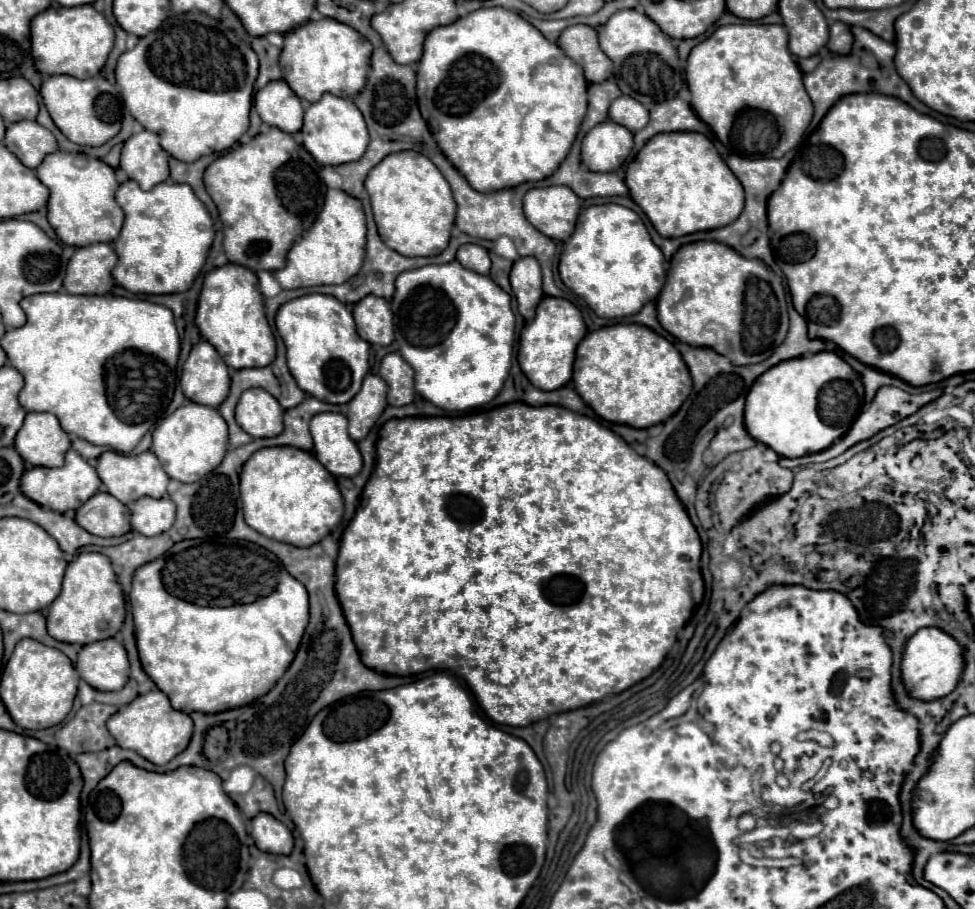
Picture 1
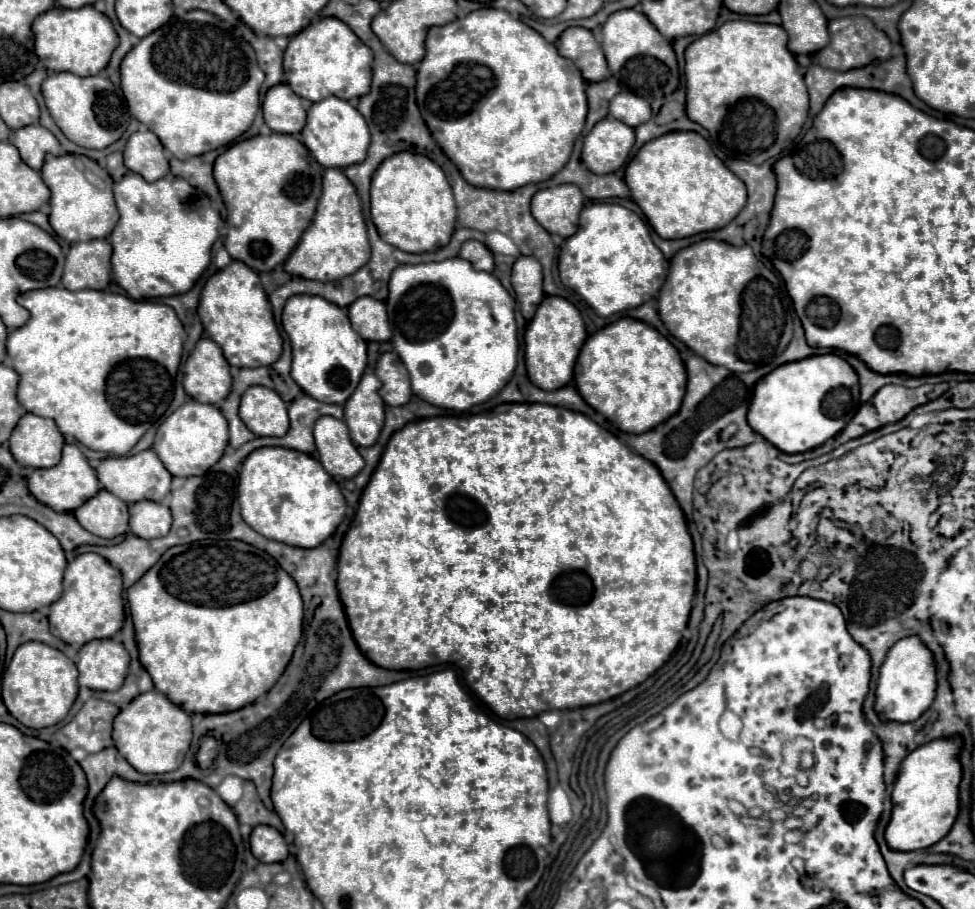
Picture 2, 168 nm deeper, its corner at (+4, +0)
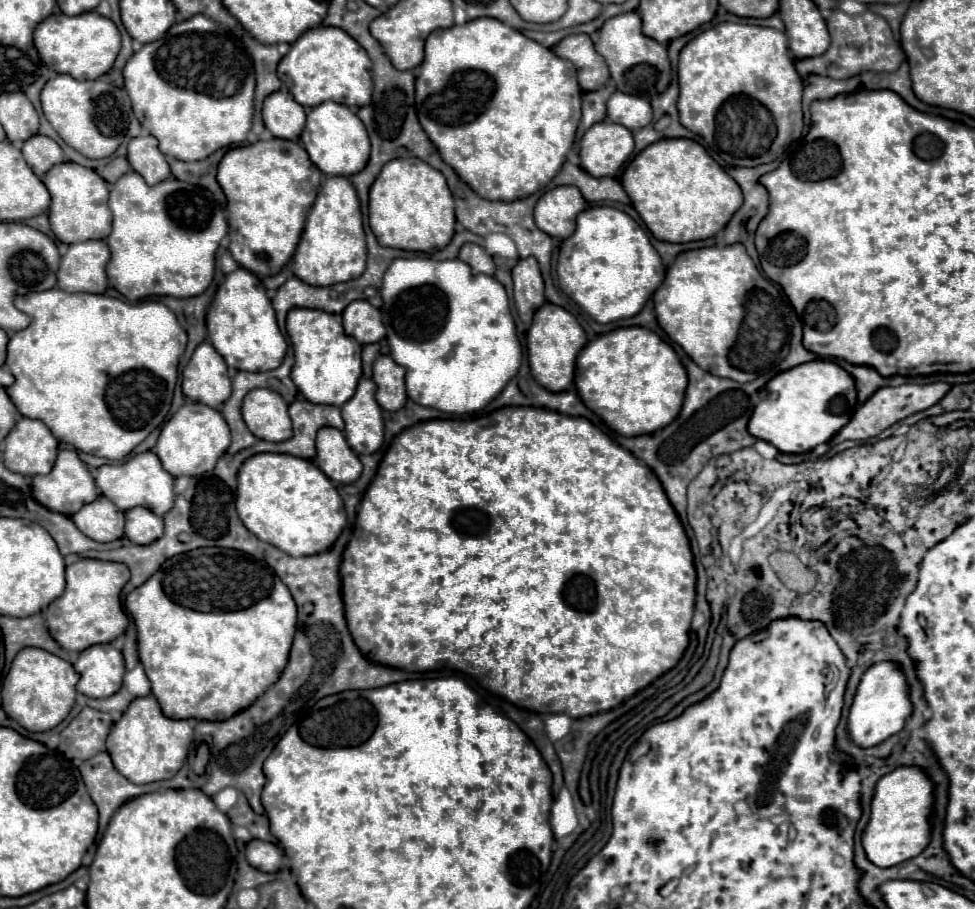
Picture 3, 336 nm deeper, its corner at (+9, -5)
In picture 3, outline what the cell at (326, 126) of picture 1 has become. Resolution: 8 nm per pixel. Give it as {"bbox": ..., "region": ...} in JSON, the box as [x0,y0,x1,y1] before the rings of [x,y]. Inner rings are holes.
{"bbox":[300,101,370,175],"region":[[[326,101],[318,107],[312,107],[306,115],[306,127],[300,137],[304,149],[310,155],[310,161],[326,175],[354,175],[362,171],[370,155],[370,141],[362,121],[346,107],[334,101]]]}

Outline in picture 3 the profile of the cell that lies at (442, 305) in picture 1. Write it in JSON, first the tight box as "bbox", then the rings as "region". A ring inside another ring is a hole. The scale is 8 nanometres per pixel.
{"bbox":[382,257,522,413],"region":[[[412,257],[412,259],[394,259],[392,265],[386,269],[384,273],[384,283],[382,283],[382,323],[386,327],[386,339],[390,345],[390,357],[394,359],[396,355],[396,363],[402,365],[406,369],[406,393],[408,397],[424,407],[432,407],[432,409],[440,409],[444,413],[472,413],[478,411],[482,407],[486,407],[504,387],[506,383],[518,373],[520,367],[520,359],[522,359],[522,347],[520,341],[516,337],[516,327],[510,315],[510,307],[508,307],[508,295],[504,291],[504,287],[490,275],[470,275],[470,267],[466,267],[466,263],[462,263],[460,259],[446,259],[446,261],[434,261],[434,259],[426,259],[426,257]]]}

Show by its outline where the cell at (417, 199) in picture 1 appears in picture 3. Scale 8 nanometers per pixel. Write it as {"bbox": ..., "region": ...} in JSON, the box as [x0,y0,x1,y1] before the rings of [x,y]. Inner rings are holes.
{"bbox":[370,157,454,253],"region":[[[410,157],[386,163],[370,187],[370,229],[382,247],[430,253],[444,249],[454,235],[454,199],[440,171]]]}

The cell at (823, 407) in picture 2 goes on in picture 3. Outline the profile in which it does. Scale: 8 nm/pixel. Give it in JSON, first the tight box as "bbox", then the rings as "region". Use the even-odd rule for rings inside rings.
{"bbox":[748,358,856,453],"region":[[[822,358],[778,373],[758,391],[758,397],[760,401],[750,417],[748,433],[772,443],[782,453],[806,453],[826,443],[856,411],[854,379],[840,365]]]}

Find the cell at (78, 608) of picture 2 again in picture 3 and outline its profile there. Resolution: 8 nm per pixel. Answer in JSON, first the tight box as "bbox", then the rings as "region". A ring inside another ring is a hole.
{"bbox":[44,559,130,651],"region":[[[80,559],[66,567],[66,589],[44,611],[50,635],[66,651],[84,651],[96,643],[110,643],[128,625],[128,617],[120,603],[120,591],[130,579],[130,571],[122,563]]]}

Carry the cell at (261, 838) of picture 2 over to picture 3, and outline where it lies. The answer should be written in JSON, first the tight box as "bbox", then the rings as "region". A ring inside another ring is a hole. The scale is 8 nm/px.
{"bbox":[246,839,282,873],"region":[[[252,839],[246,847],[246,859],[252,867],[266,871],[266,873],[276,873],[282,863],[282,851],[268,841]]]}

